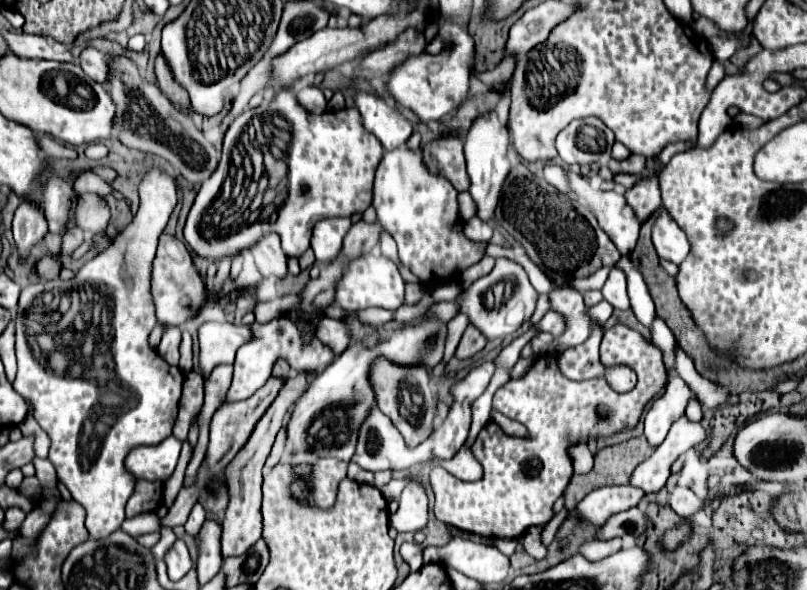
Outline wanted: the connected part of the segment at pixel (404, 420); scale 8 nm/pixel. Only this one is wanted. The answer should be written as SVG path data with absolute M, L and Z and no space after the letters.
M377 359L373 371L369 371L369 379L373 379L377 407L393 421L407 447L417 447L419 443L423 443L433 431L433 419L437 413L425 367L397 367L397 363L389 363L389 359Z

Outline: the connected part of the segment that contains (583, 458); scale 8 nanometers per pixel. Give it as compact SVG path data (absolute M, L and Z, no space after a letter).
M579 443L571 449L571 457L573 457L573 469L575 473L587 473L593 467L593 455L589 451L589 447L585 443Z

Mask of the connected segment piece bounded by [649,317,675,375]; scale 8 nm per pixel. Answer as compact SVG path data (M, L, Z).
M659 317L653 319L649 331L651 331L651 339L653 339L653 343L665 351L665 361L667 361L669 367L671 367L671 375L675 375L675 353L673 353L675 337L673 337L673 333L667 329L665 321L661 321Z

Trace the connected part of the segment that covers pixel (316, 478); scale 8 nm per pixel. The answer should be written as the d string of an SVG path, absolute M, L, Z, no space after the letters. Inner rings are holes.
M323 459L313 463L313 483L309 483L309 503L331 507L337 493L337 483L347 477L347 463L341 459Z

